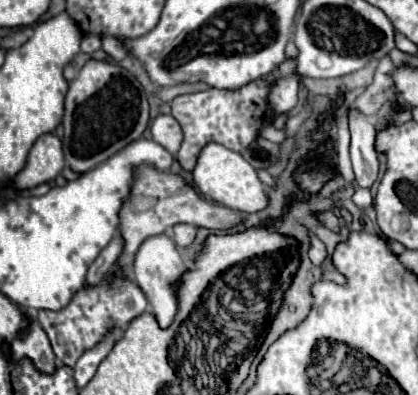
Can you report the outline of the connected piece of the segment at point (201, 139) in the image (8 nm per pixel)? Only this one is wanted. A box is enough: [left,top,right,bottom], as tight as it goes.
[171,59,295,171]

